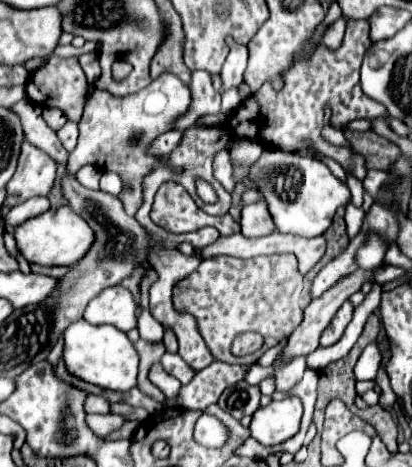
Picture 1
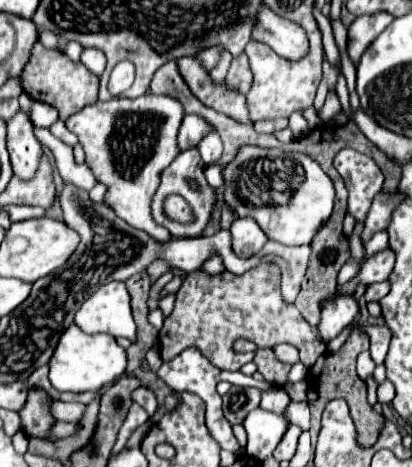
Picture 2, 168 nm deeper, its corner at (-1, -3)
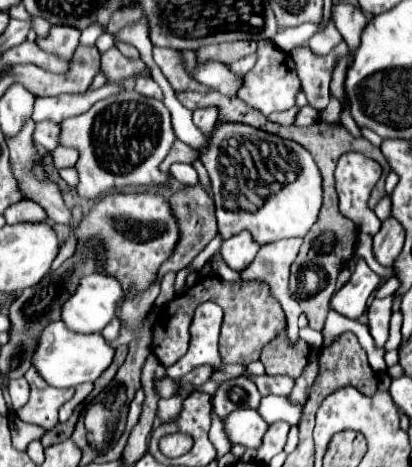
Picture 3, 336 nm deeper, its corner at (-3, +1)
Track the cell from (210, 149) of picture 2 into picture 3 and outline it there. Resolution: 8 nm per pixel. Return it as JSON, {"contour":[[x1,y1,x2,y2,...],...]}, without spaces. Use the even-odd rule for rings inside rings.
{"contour":[[198,108,198,110,194,110,194,124,200,128,200,132,204,136,212,134,216,118,218,118,218,110,216,108]]}

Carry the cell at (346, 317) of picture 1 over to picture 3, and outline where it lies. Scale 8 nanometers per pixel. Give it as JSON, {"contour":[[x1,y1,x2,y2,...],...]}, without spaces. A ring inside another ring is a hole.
{"contour":[[360,258,352,278,332,296,330,308,346,318,356,320,366,312,366,302,374,292,374,288,378,288,378,284,380,276,376,276]]}

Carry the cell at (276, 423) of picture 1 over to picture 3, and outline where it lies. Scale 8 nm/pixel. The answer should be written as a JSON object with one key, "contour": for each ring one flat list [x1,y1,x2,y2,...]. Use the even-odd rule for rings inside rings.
{"contour":[[234,410,224,418,228,438,232,444,242,444,246,448,260,448,260,440,268,430,268,422,256,410]]}

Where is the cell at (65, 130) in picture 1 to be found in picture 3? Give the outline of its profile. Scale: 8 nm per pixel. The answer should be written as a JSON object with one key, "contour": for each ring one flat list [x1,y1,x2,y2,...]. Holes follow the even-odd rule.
{"contour":[[40,122,34,130,34,142,44,146,46,150,54,150,60,144,60,124,56,122]]}

